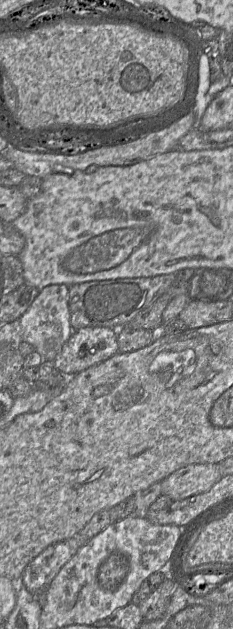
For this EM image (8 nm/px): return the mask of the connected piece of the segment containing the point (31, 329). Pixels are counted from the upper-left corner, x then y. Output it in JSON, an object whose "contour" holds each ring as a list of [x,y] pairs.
{"contour":[[[48,285],[39,292],[29,309],[19,319],[19,340],[34,346],[45,361],[53,362],[63,345],[74,333],[70,322],[68,297],[69,286]]]}

